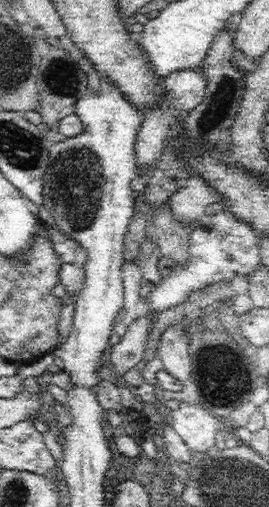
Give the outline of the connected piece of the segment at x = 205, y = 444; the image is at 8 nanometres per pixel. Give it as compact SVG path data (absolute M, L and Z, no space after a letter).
M181 401L178 409L170 413L171 425L178 432L178 435L184 440L188 449L196 453L204 453L213 451L214 444L216 443L216 433L223 425L223 422L214 414L210 413L199 405L191 405L187 402Z

